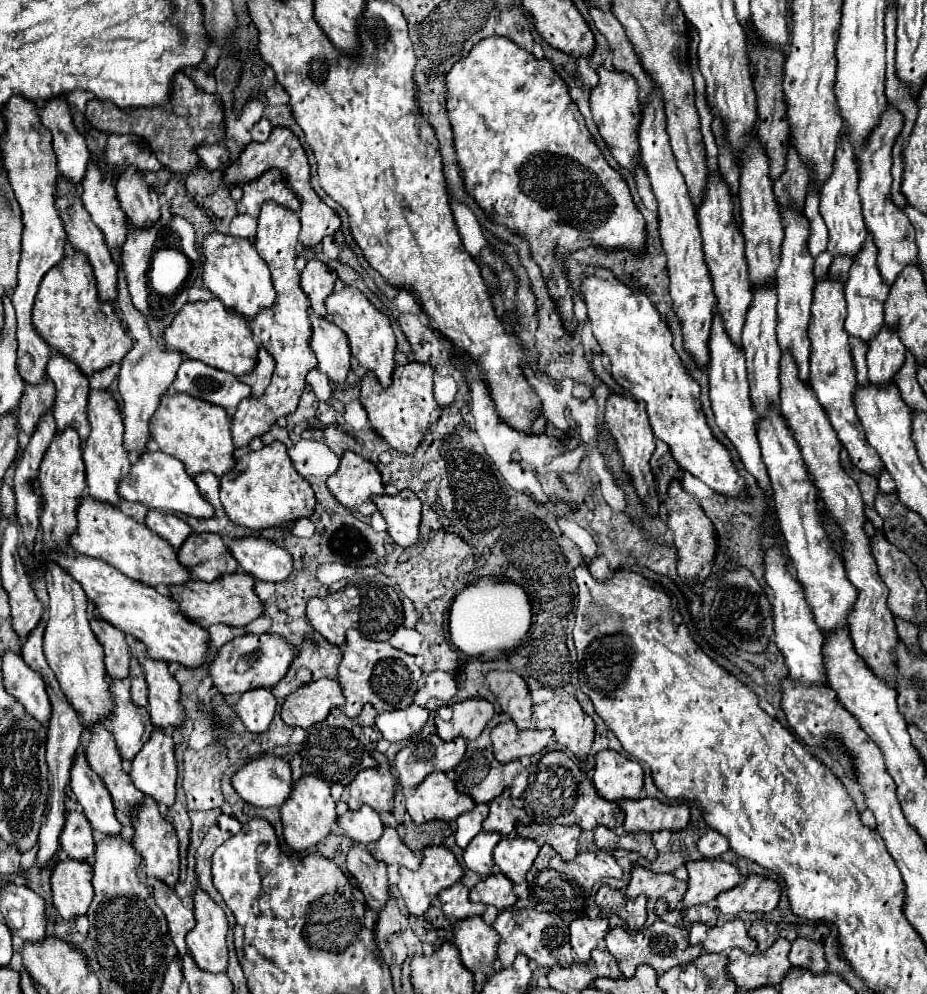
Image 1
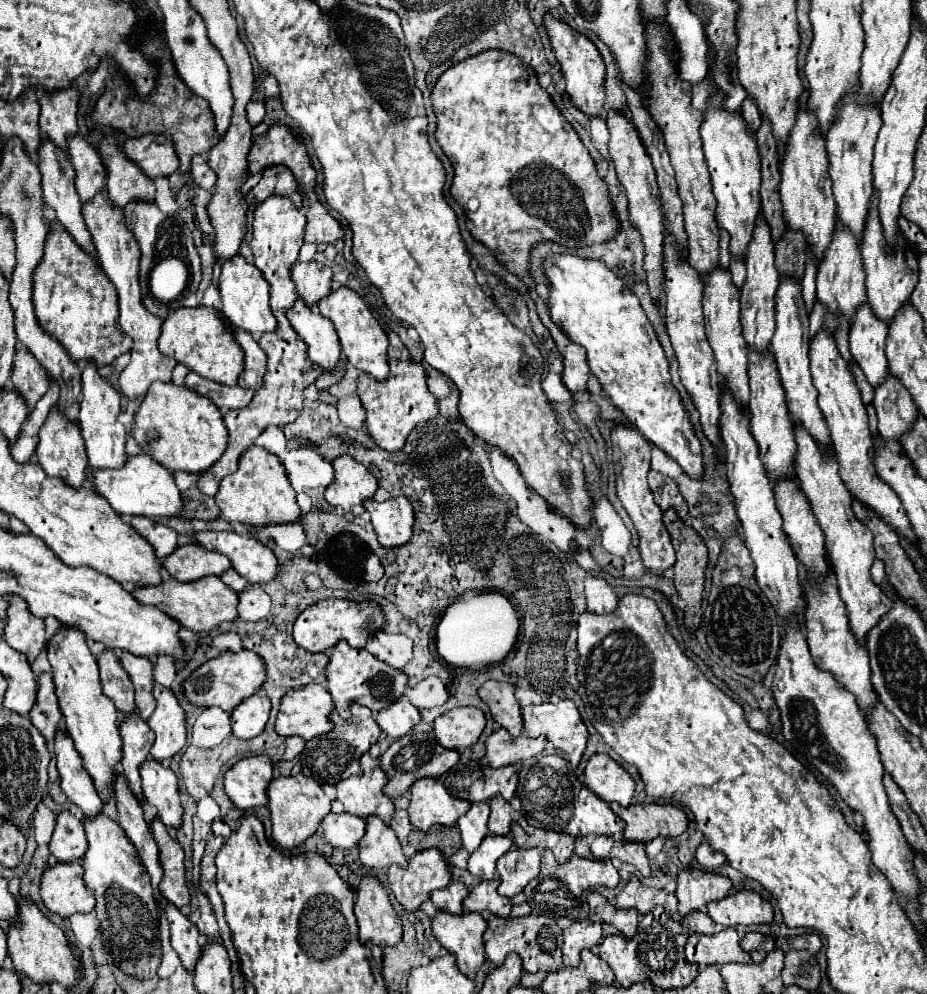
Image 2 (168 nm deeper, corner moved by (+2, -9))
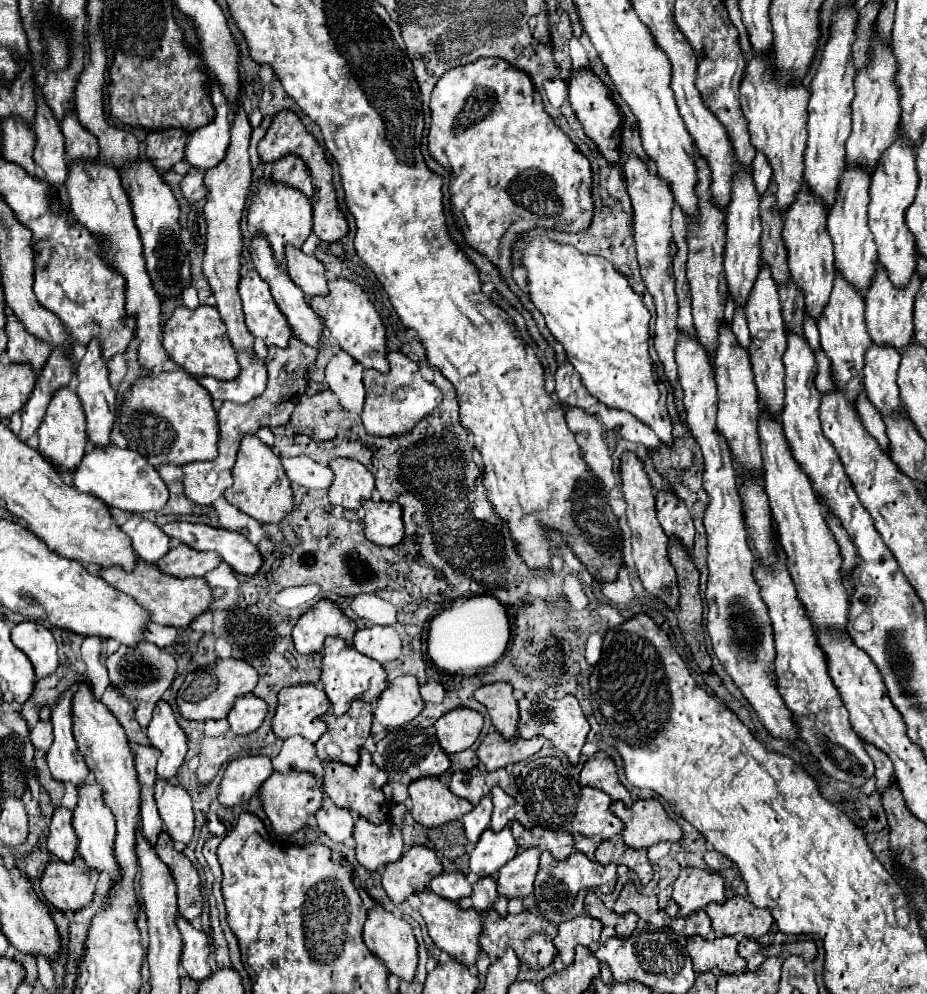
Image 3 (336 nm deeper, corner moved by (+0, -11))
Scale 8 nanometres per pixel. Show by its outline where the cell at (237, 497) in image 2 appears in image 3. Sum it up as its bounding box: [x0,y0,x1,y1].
[224,434,294,522]

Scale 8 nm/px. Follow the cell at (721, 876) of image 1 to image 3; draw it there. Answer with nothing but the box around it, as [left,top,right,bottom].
[672,868,724,916]

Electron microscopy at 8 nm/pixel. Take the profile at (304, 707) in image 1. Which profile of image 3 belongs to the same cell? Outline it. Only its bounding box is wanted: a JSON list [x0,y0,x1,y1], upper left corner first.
[272,684,330,742]

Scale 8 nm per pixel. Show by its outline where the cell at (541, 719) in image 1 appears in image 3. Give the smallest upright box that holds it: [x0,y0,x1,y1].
[518,696,590,766]

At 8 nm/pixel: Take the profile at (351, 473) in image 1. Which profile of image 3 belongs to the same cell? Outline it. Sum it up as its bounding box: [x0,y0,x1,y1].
[328,458,374,512]

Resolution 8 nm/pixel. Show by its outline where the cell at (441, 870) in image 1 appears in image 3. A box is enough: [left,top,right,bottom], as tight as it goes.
[382,846,442,902]

